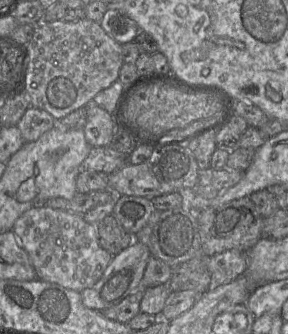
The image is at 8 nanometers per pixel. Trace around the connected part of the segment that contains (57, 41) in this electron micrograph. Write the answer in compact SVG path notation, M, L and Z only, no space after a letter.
M88 18L37 23L26 48L25 90L30 107L47 111L55 120L91 103L100 91L119 79L124 64L122 45L106 33L100 22Z

